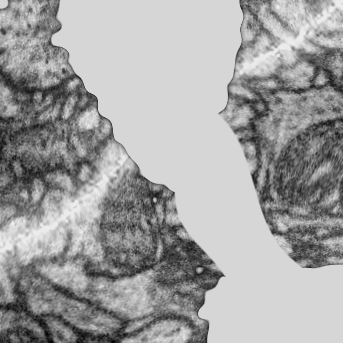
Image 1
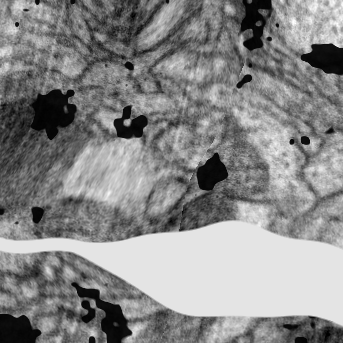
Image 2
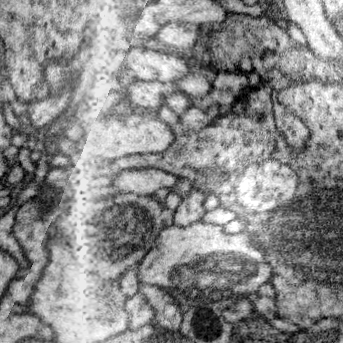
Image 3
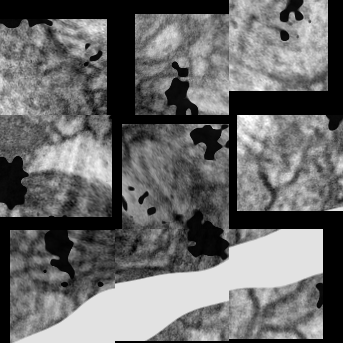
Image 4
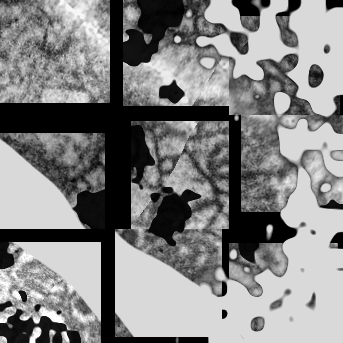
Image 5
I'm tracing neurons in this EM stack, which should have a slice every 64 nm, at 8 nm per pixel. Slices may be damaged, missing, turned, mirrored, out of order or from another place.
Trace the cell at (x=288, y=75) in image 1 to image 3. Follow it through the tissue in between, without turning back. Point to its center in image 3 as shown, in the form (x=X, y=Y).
(x=218, y=216)

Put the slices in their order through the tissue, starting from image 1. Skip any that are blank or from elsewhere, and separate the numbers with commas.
1, 2, 4, 5, 3

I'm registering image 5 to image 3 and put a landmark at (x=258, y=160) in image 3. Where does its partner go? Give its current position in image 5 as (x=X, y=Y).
(x=83, y=84)

